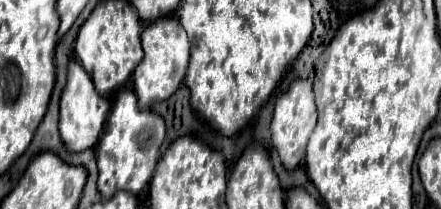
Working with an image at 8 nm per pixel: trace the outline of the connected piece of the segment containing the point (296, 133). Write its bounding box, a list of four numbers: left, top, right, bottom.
[272,77,316,169]

